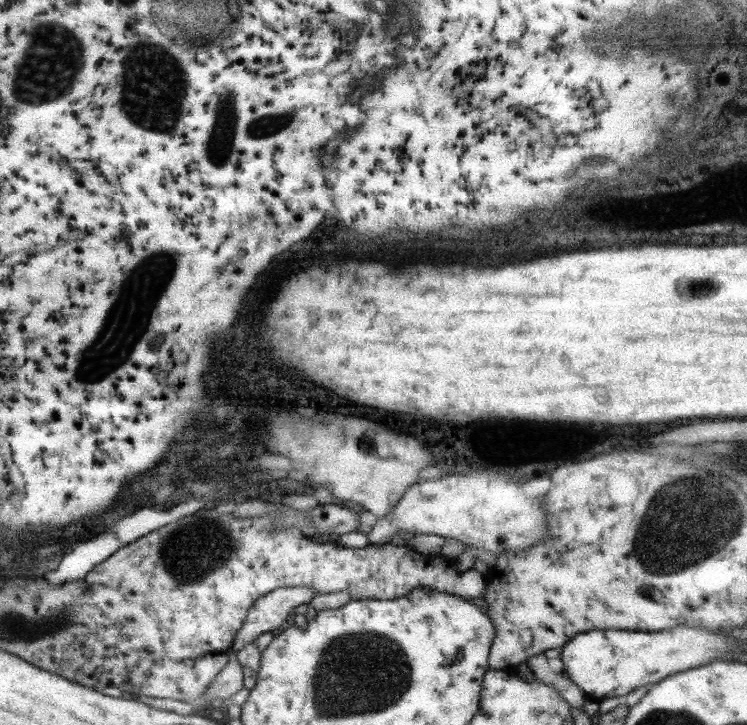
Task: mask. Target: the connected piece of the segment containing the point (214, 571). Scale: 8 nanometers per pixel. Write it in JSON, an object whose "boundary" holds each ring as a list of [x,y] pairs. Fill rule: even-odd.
{"boundary":[[[210,508],[210,510],[198,510],[196,514],[191,514],[180,518],[177,522],[171,522],[153,530],[152,532],[138,538],[138,540],[132,541],[130,544],[120,548],[100,564],[100,572],[98,572],[98,566],[94,570],[88,572],[86,576],[86,582],[88,584],[102,584],[102,586],[110,586],[120,590],[128,600],[140,604],[148,614],[152,616],[154,620],[158,621],[158,626],[164,638],[165,651],[168,658],[173,661],[182,662],[182,660],[191,659],[194,661],[196,658],[200,658],[205,654],[212,654],[214,652],[226,652],[232,648],[232,643],[234,643],[234,637],[238,630],[242,628],[242,625],[246,622],[246,617],[248,617],[248,611],[250,607],[260,598],[268,593],[271,593],[276,588],[283,587],[303,587],[314,590],[318,594],[330,594],[330,592],[348,592],[352,600],[362,600],[364,598],[376,598],[376,599],[394,599],[400,598],[405,594],[410,593],[410,591],[420,588],[428,587],[440,591],[444,591],[453,595],[458,595],[459,597],[466,598],[476,598],[484,596],[484,591],[487,590],[488,584],[486,581],[485,573],[480,573],[473,568],[468,569],[464,572],[458,571],[455,567],[455,561],[453,559],[448,559],[446,557],[431,554],[422,554],[416,552],[407,546],[396,546],[390,542],[381,545],[368,545],[364,548],[352,548],[342,545],[338,542],[324,542],[318,537],[308,537],[302,533],[302,530],[298,527],[274,527],[272,522],[270,526],[208,526],[208,512],[212,512],[216,508]]]}

